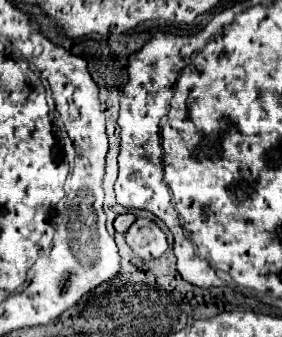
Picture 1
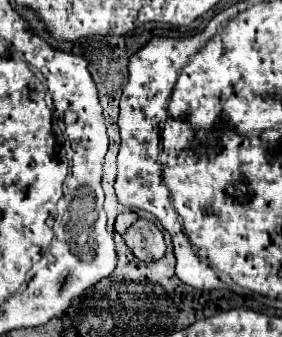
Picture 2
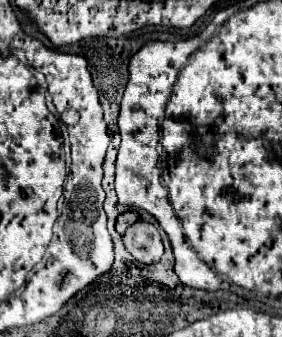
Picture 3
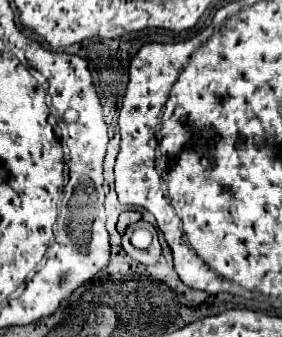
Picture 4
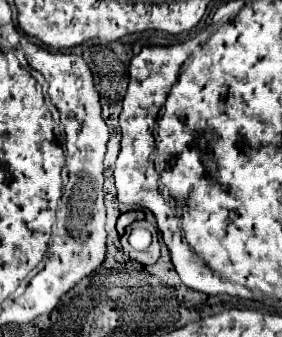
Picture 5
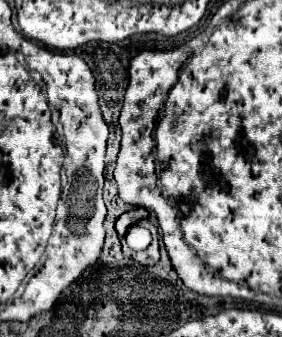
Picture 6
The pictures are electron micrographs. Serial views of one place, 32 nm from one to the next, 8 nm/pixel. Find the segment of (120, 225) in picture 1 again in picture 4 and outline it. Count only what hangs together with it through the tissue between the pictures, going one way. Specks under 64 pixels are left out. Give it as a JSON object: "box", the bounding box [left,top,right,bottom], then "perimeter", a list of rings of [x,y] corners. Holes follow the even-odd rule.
{"box":[118,212,142,234],"perimeter":[[[124,212],[124,214],[120,214],[120,218],[118,218],[118,232],[120,232],[120,234],[124,234],[126,226],[130,226],[130,224],[138,222],[140,218],[142,218],[142,216],[140,216],[140,212]]]}

